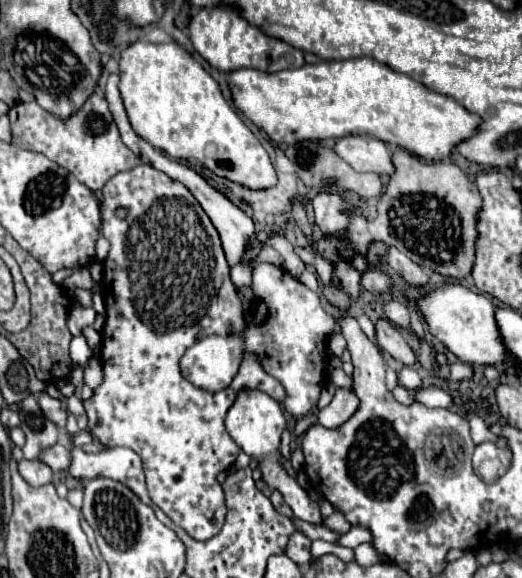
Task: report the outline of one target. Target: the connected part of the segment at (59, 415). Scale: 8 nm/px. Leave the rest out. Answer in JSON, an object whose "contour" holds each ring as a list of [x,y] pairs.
{"contour":[[[40,394],[38,402],[40,402],[40,408],[48,420],[52,420],[60,428],[66,426],[66,414],[68,412],[66,412],[66,404],[62,400],[54,400],[48,394]]]}

